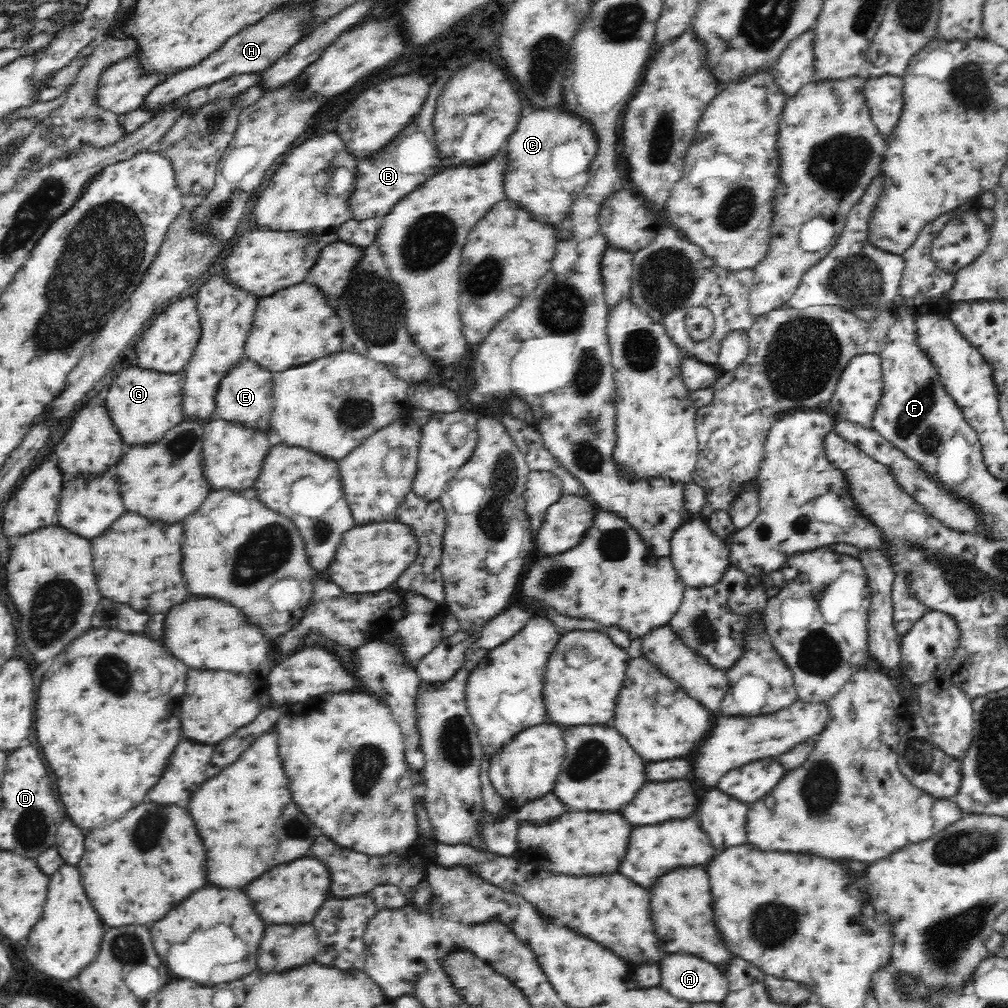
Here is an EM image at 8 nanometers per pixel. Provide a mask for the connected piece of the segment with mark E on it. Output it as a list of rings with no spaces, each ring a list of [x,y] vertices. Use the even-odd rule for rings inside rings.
[[[240,358],[238,363],[222,378],[215,397],[213,416],[246,424],[250,428],[266,431],[274,408],[272,397],[273,373],[269,368],[258,365],[255,360]]]

